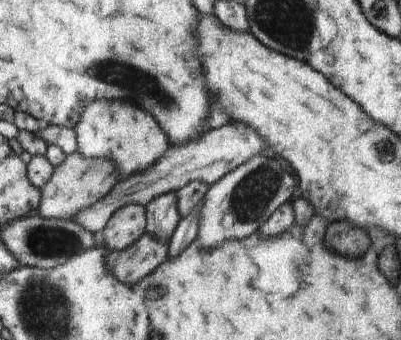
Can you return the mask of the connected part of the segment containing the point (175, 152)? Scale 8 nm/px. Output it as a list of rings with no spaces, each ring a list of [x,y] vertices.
[[[229,123],[225,127],[203,131],[200,136],[185,143],[169,144],[165,153],[151,167],[119,179],[107,195],[104,195],[93,205],[78,211],[69,220],[73,220],[87,231],[99,236],[107,225],[107,221],[111,219],[113,212],[120,207],[127,204],[139,204],[145,207],[152,199],[165,192],[177,191],[193,180],[202,181],[210,186],[218,182],[227,172],[233,171],[259,152],[270,153],[265,149],[265,143],[259,139],[255,130],[245,127],[245,123]]]

